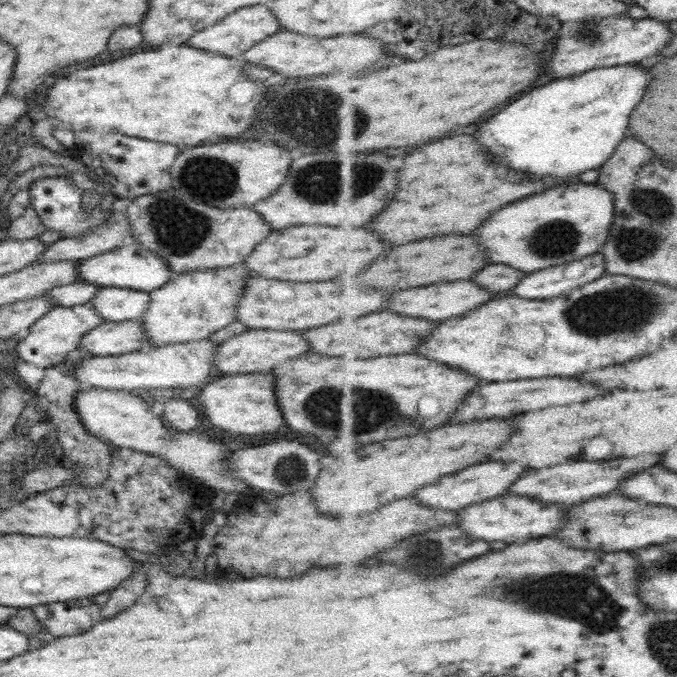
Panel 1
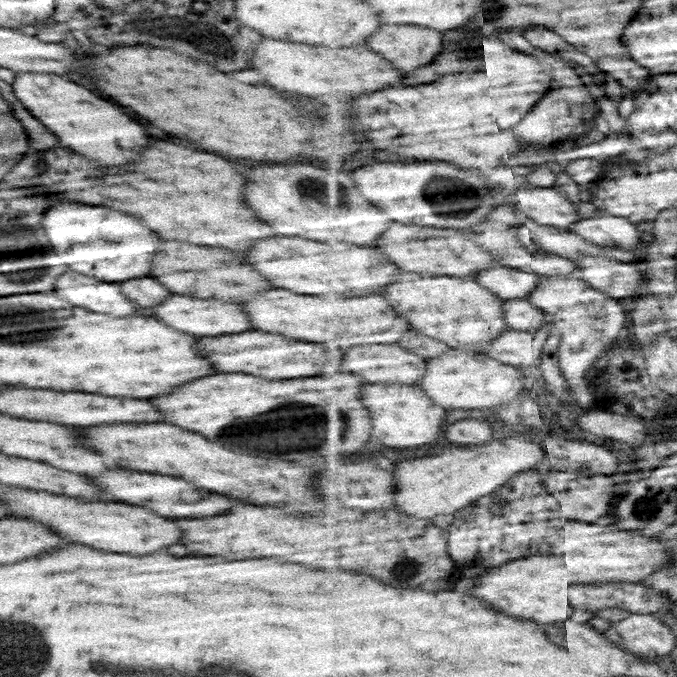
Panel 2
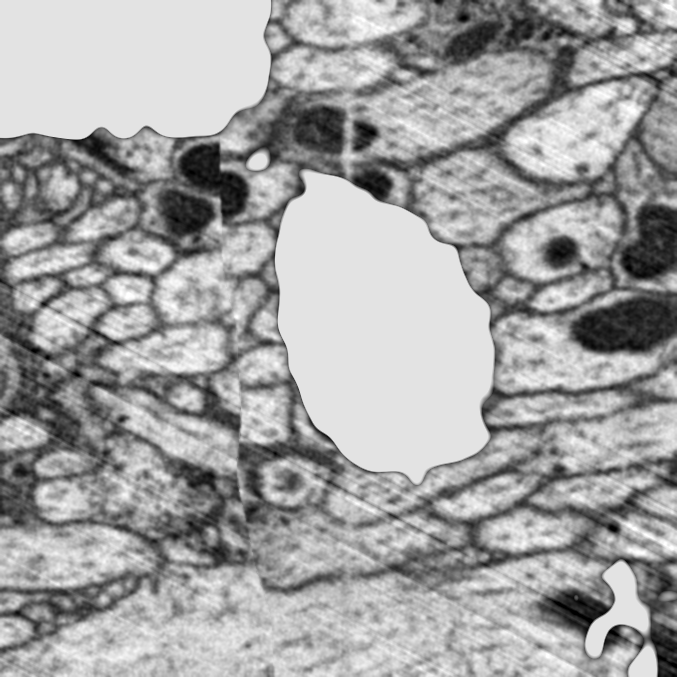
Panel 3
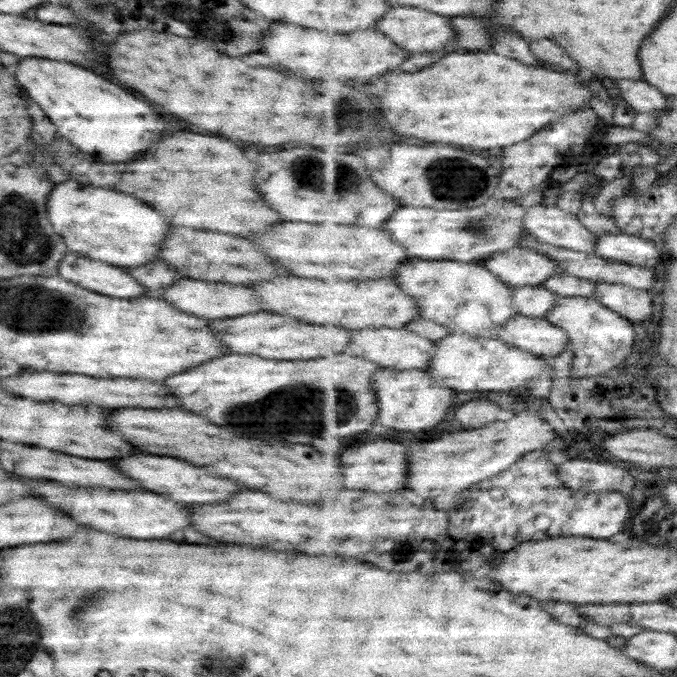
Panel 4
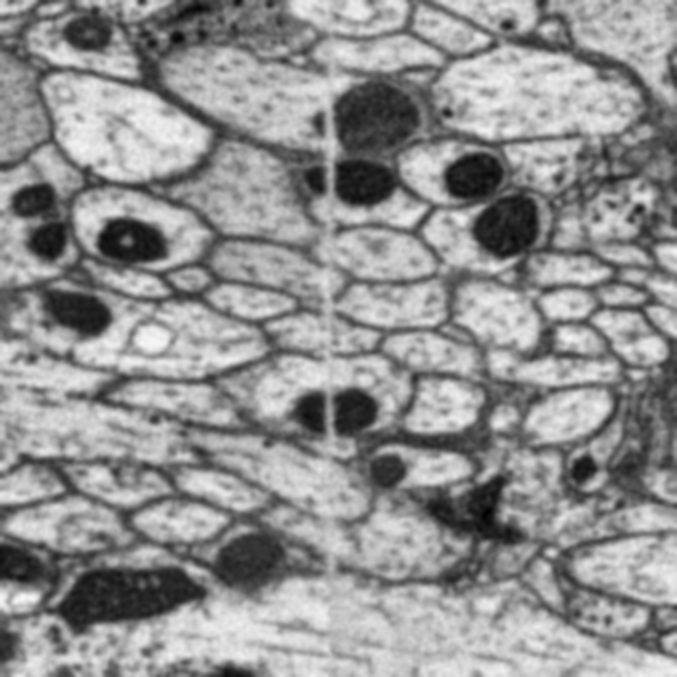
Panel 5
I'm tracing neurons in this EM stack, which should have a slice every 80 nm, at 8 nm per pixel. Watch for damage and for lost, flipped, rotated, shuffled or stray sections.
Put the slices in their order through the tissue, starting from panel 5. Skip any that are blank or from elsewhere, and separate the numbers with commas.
5, 1, 3, 4, 2

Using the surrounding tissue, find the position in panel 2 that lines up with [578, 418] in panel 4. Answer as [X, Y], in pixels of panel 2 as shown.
[575, 400]

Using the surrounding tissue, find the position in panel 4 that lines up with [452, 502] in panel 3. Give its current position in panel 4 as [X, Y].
[226, 488]

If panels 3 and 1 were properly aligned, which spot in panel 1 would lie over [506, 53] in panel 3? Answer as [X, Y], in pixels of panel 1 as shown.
[504, 39]

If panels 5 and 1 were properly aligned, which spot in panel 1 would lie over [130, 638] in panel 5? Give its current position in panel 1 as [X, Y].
[546, 638]

